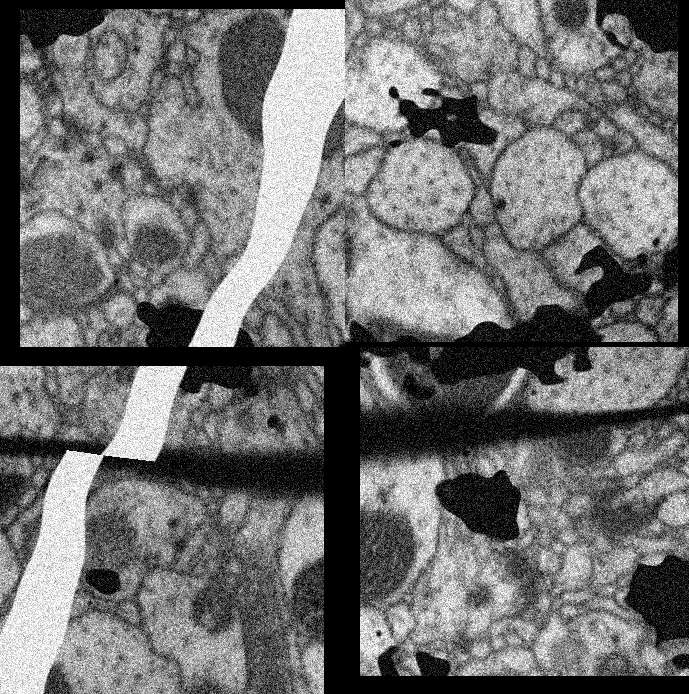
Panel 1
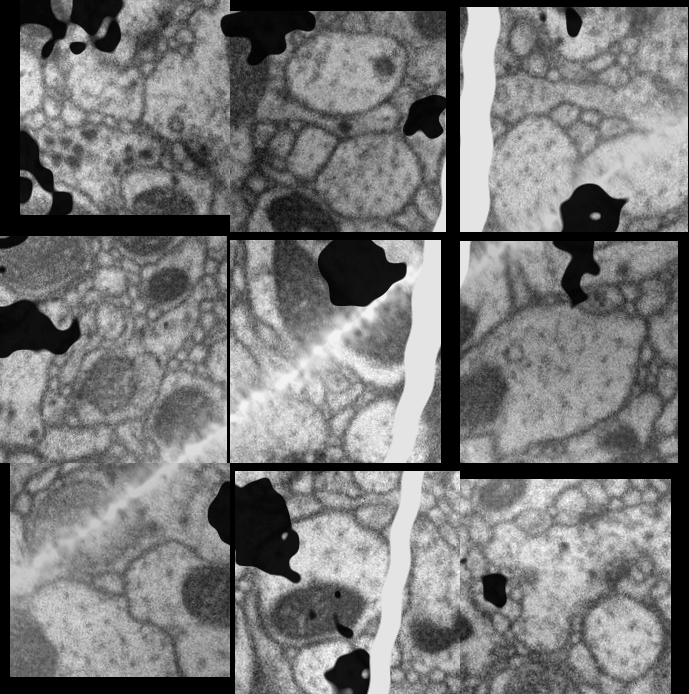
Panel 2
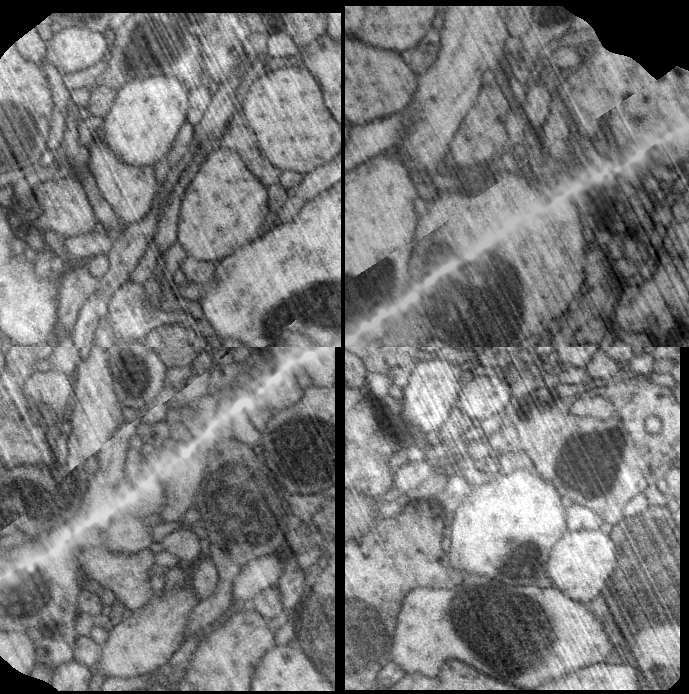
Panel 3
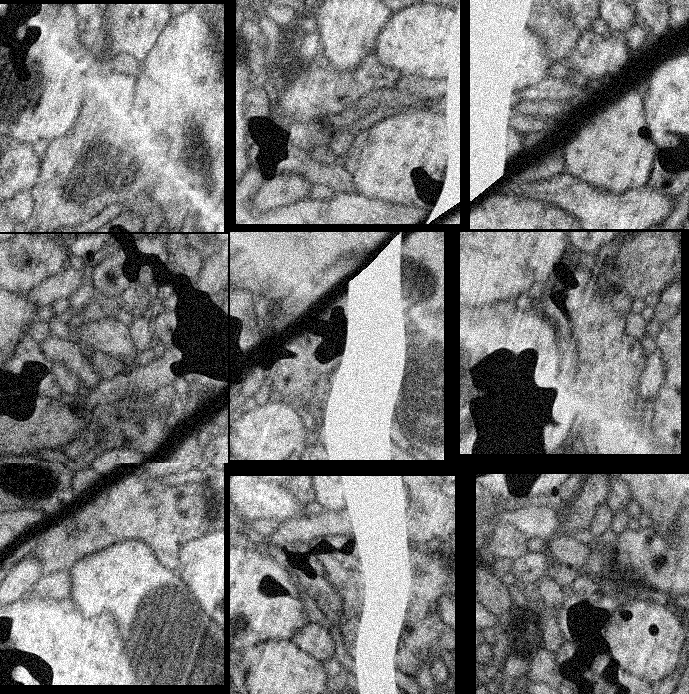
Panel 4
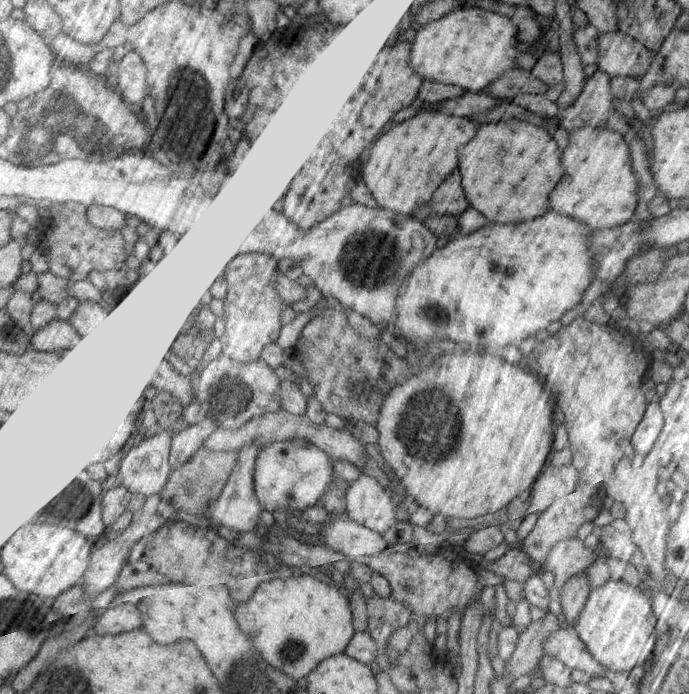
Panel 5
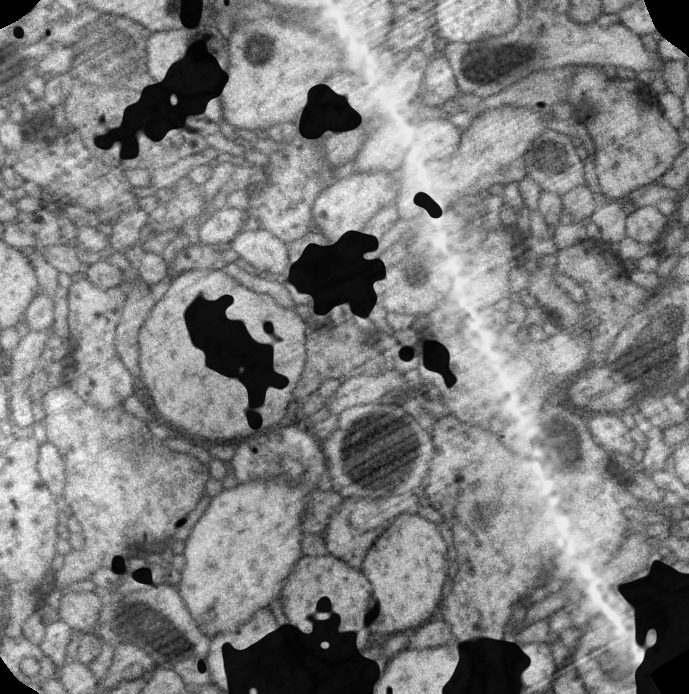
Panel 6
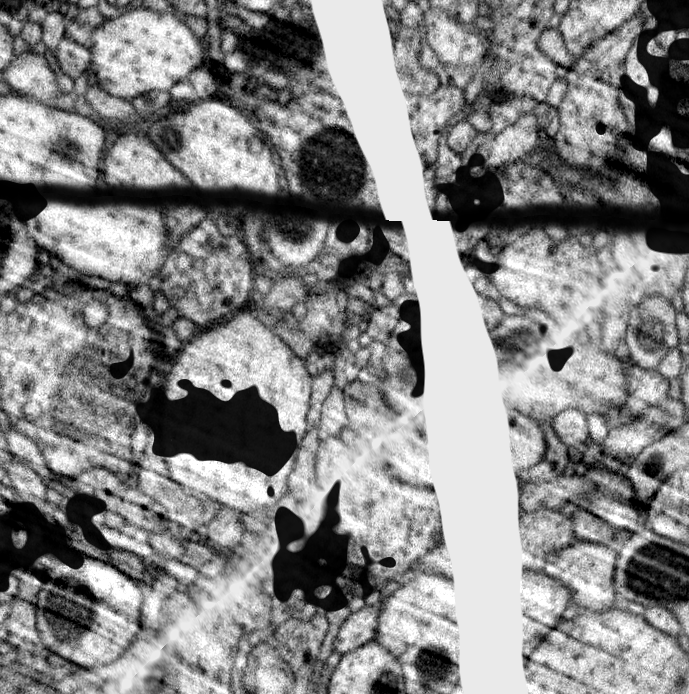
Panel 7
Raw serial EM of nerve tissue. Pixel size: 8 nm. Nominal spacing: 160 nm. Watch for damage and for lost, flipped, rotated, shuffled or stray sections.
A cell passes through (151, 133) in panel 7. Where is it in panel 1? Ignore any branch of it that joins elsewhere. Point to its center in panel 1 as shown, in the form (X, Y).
(425, 186)

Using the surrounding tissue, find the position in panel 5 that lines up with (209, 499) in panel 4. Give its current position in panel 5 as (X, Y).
(255, 546)

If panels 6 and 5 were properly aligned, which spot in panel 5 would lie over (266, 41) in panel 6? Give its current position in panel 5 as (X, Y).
(265, 667)

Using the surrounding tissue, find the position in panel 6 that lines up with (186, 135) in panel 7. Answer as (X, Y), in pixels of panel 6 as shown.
(393, 620)

